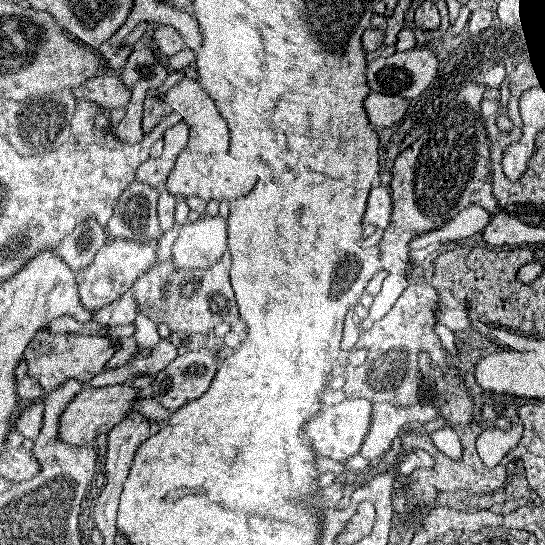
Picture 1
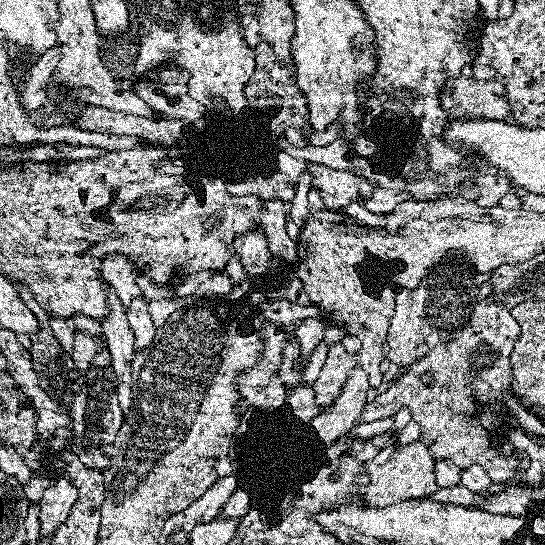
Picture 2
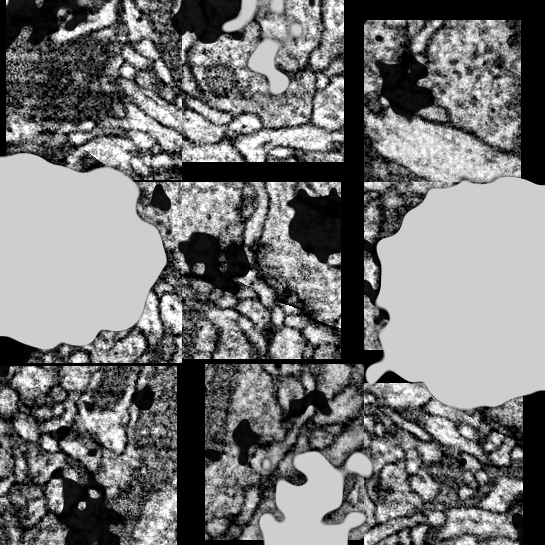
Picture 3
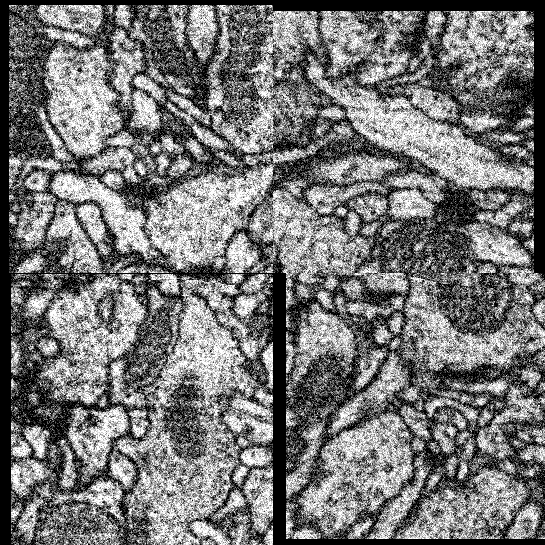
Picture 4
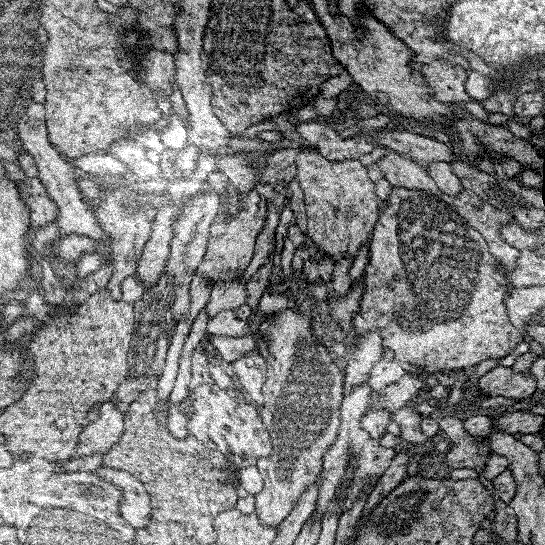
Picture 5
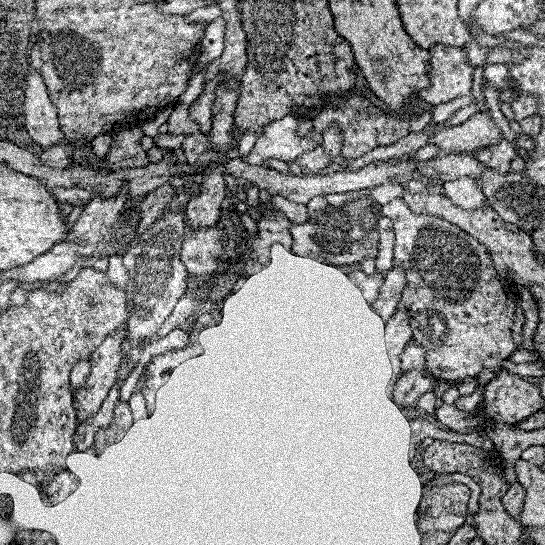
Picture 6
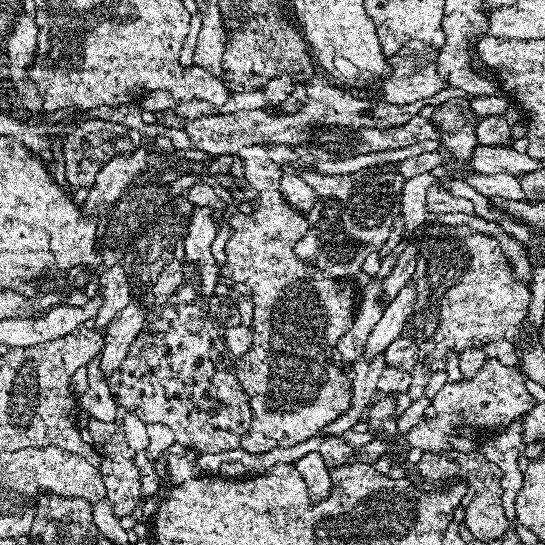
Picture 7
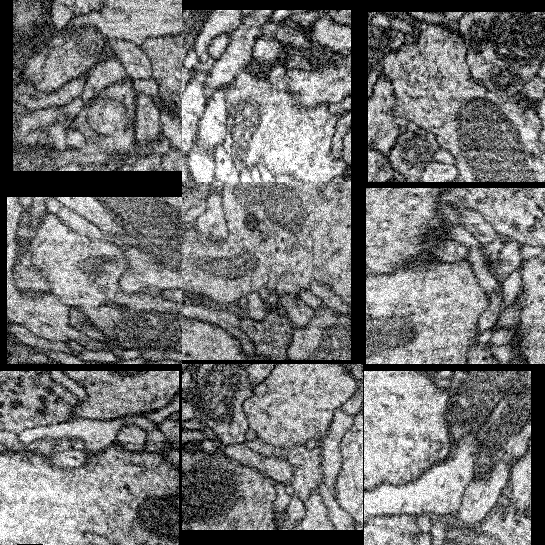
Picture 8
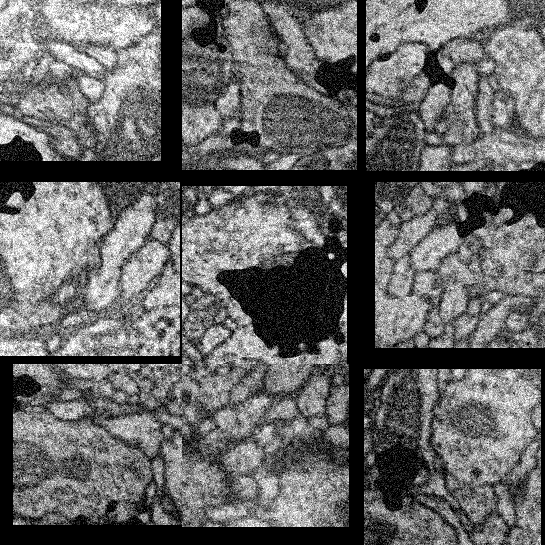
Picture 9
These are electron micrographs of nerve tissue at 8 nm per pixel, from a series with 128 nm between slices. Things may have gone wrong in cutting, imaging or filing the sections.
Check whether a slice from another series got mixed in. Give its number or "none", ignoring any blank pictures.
1

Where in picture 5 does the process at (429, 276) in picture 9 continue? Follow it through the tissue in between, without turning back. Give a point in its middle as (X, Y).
(397, 396)

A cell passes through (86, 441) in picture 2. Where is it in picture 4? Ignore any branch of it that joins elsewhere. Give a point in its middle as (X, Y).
(158, 335)

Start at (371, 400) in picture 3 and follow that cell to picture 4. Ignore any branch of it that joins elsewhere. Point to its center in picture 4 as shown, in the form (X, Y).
(381, 336)

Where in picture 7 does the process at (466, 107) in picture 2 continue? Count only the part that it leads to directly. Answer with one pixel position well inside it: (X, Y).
(416, 80)

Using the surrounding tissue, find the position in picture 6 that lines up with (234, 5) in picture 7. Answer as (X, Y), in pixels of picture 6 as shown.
(272, 7)

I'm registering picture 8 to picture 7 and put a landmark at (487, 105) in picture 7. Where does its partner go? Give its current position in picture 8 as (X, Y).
(140, 105)

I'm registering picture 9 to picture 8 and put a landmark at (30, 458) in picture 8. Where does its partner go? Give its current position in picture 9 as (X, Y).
(214, 458)

